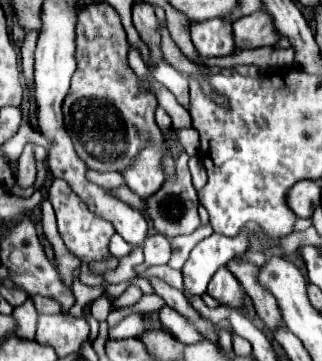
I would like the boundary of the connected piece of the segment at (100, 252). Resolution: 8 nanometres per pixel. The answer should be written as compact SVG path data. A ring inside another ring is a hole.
M64 180L52 182L52 186L48 190L48 200L54 206L54 212L58 218L58 230L60 230L64 244L68 246L68 250L74 252L86 264L92 260L104 260L108 256L108 242L114 234L114 226L108 220L90 212L90 208L72 192L72 188Z

